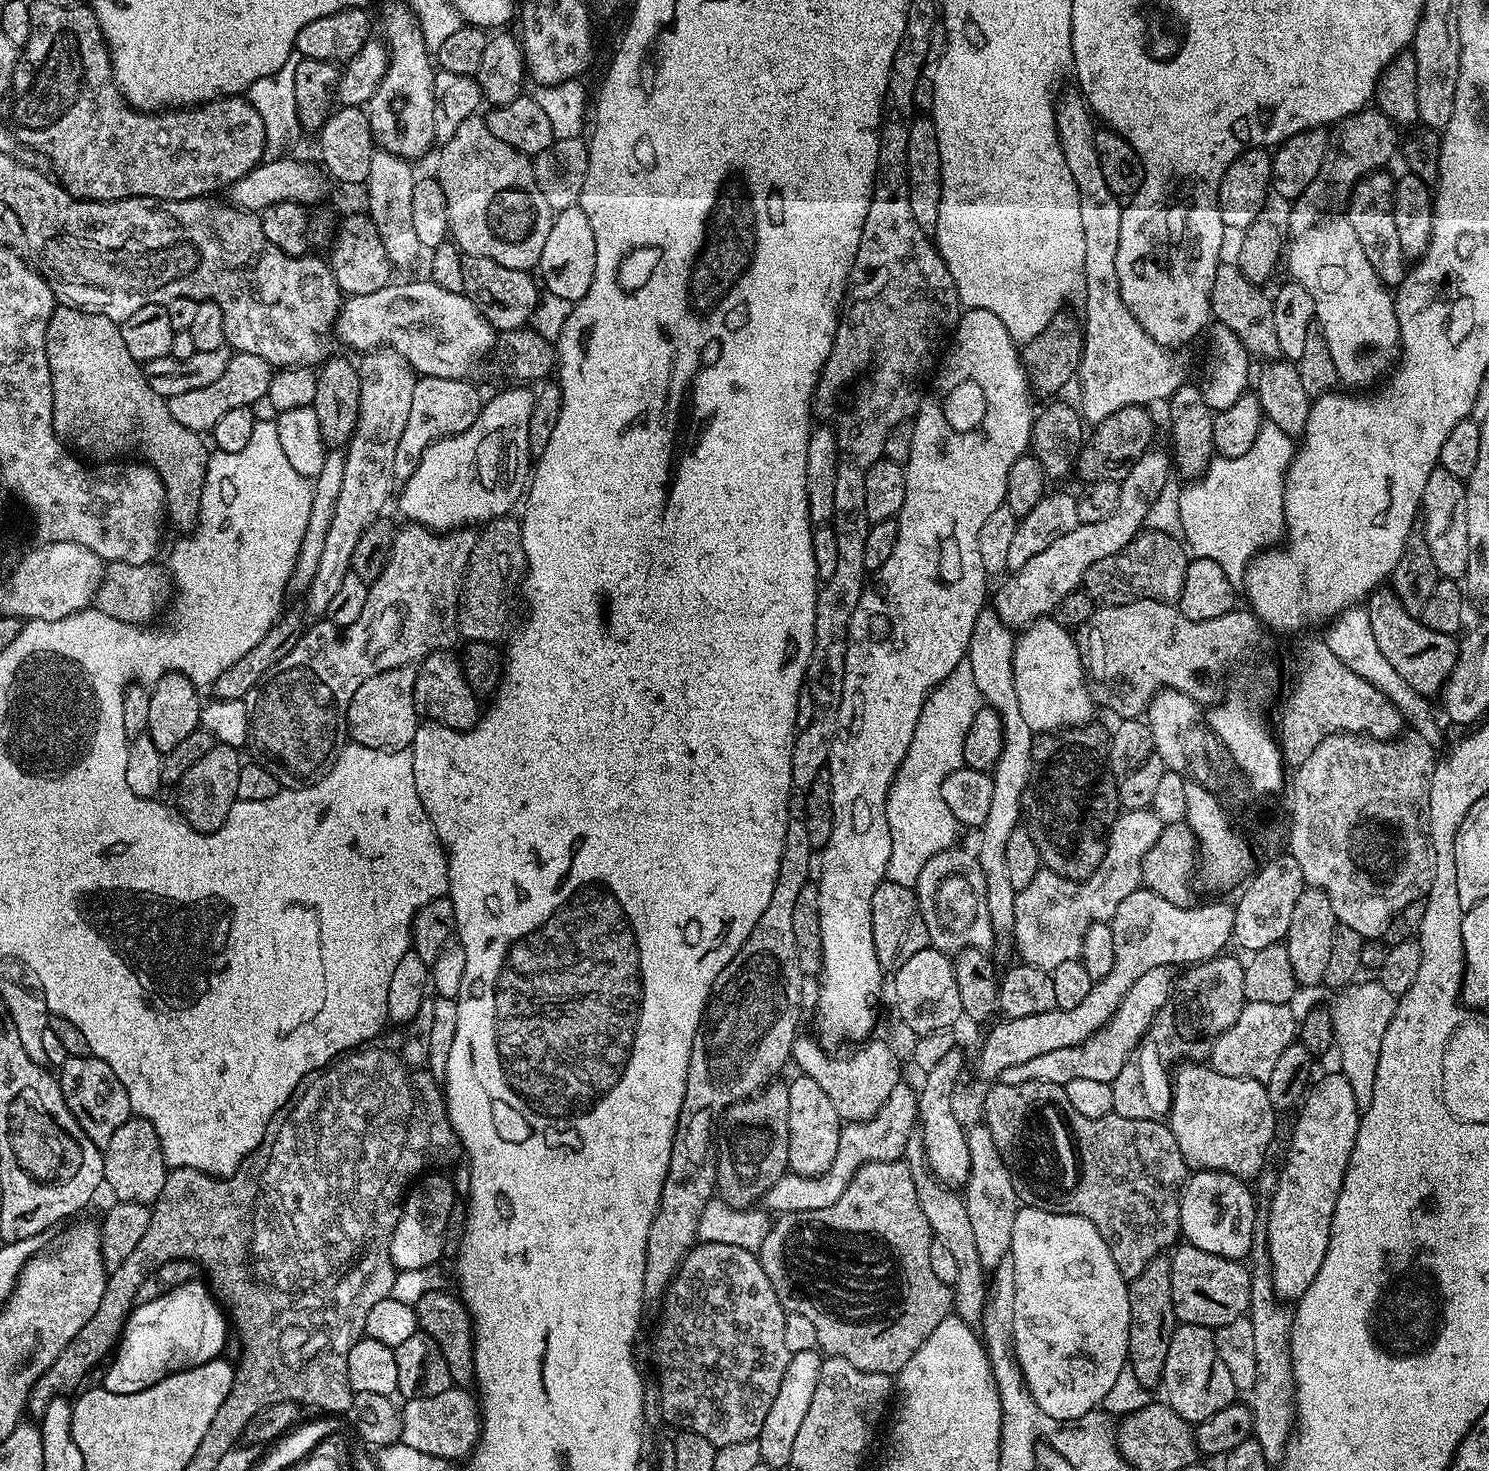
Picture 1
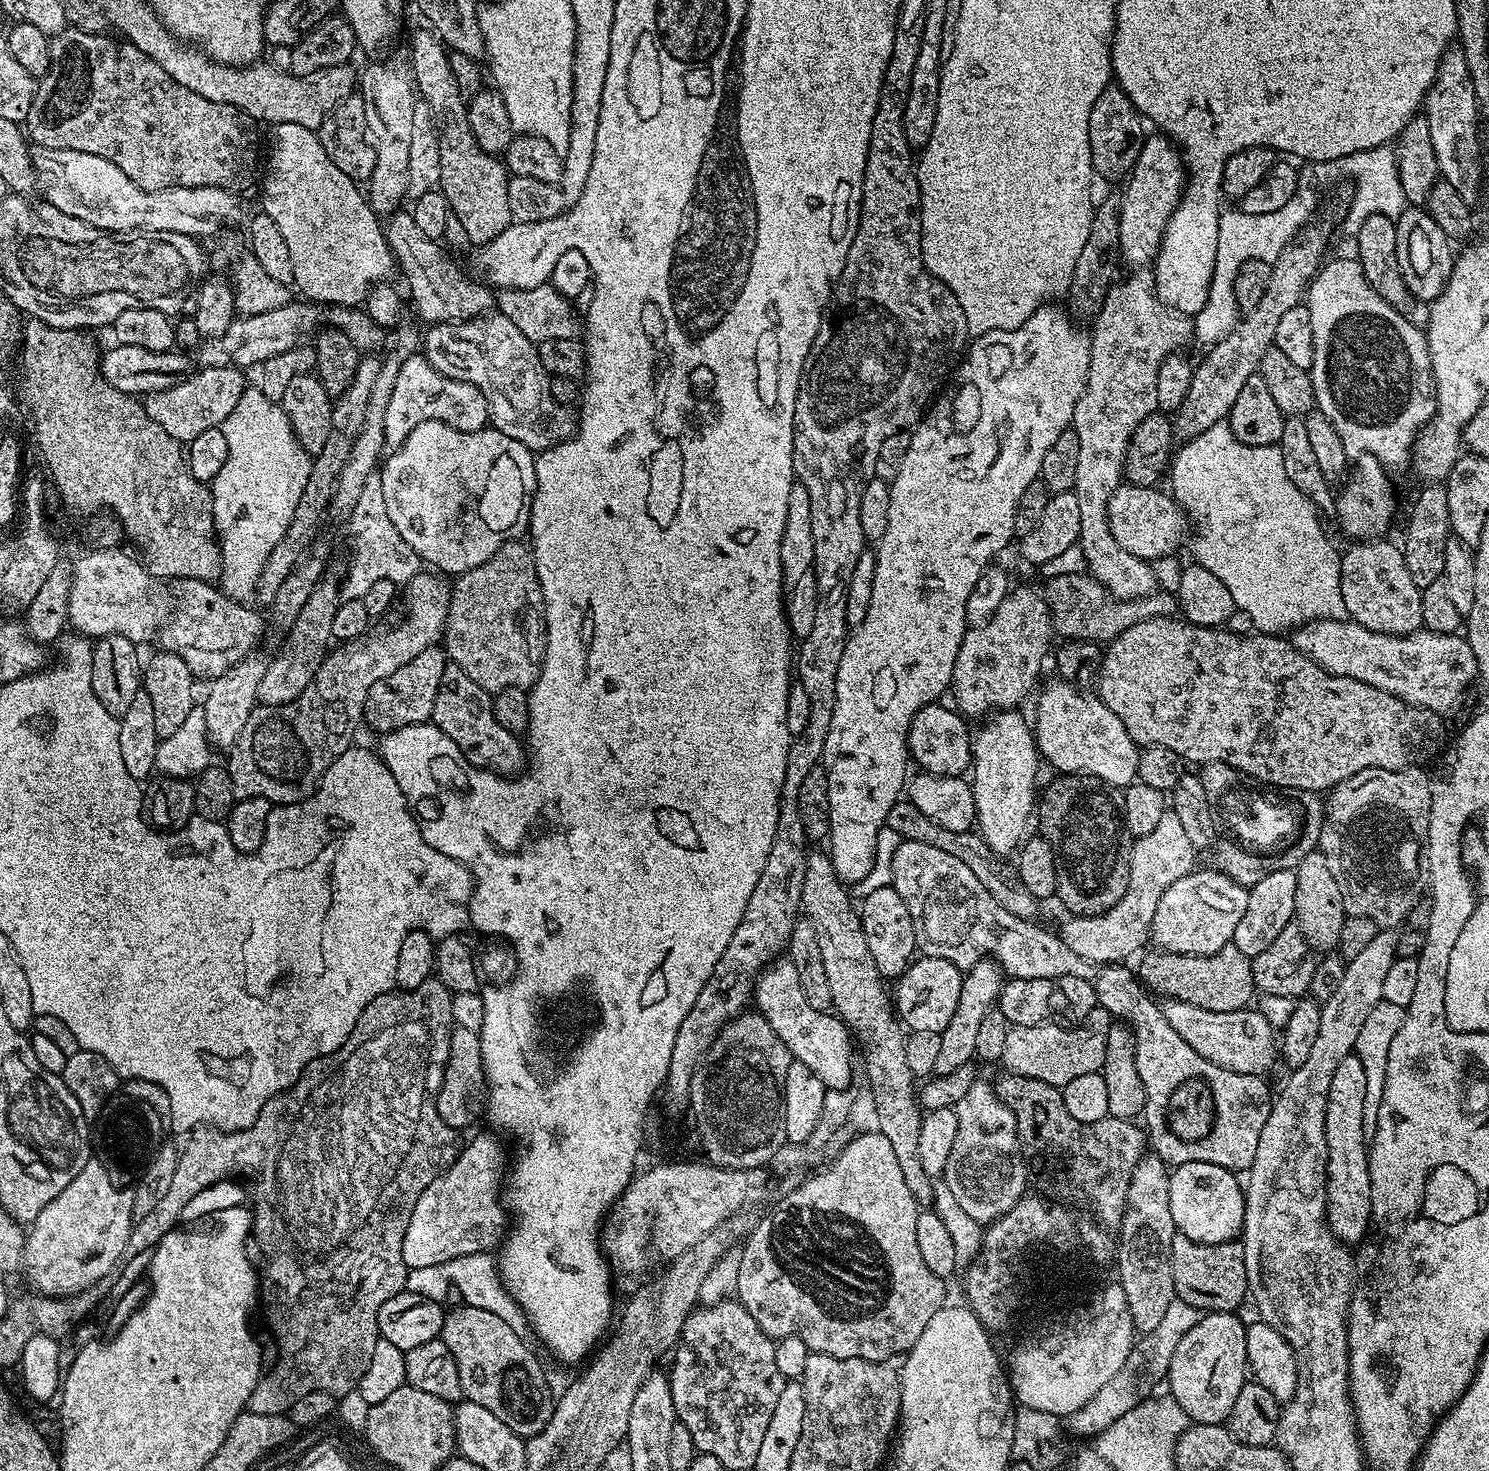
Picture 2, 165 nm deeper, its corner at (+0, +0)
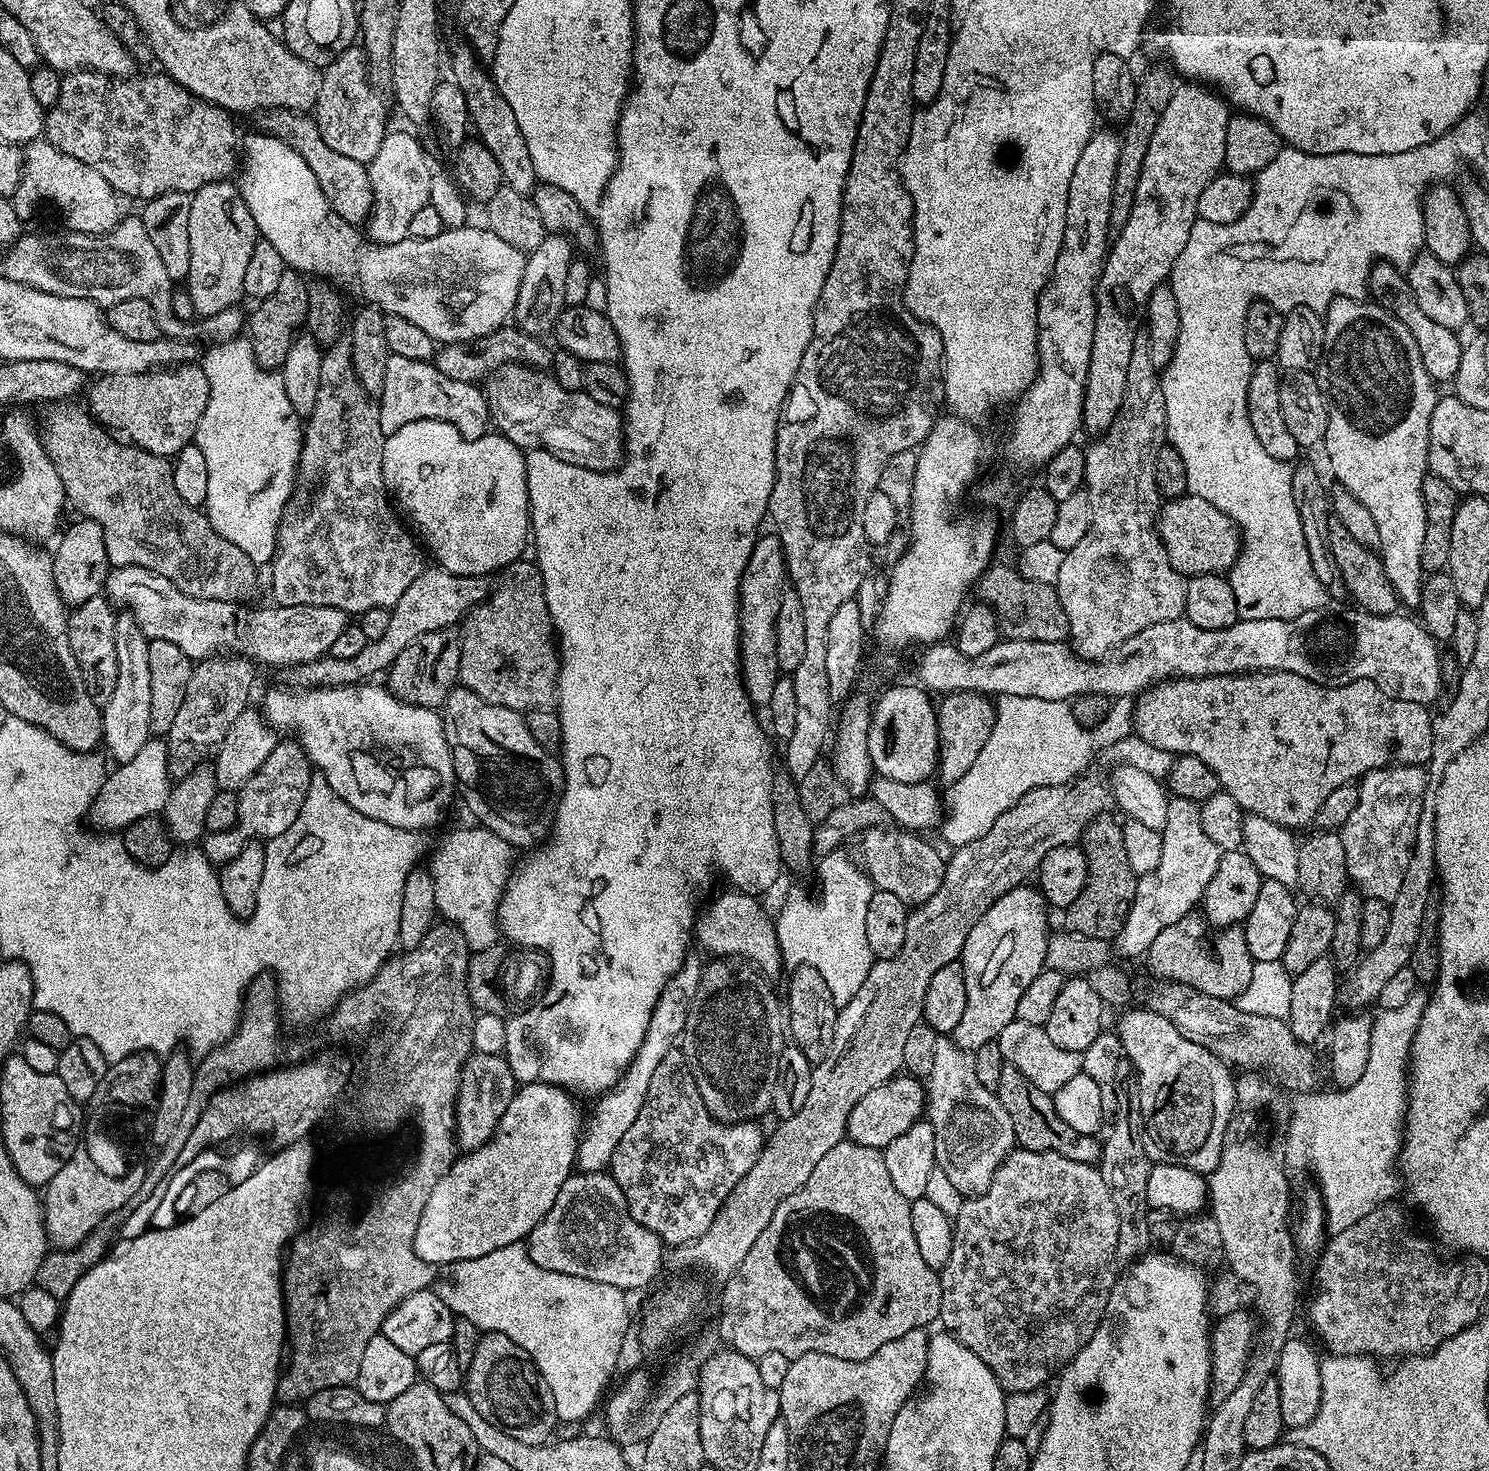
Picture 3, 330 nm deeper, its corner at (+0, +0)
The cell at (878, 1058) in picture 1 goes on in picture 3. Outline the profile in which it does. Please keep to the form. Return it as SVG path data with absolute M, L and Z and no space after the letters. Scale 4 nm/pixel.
M728 890L728 891L732 891L732 892L718 893L717 896L714 897L713 900L709 902L708 909L706 909L705 912L703 909L703 911L701 911L699 913L699 915L697 915L696 927L694 929L695 943L697 940L697 942L700 943L701 946L704 947L706 951L709 952L709 954L710 954L709 957L712 957L712 958L735 958L737 961L749 960L749 962L752 963L754 967L756 967L753 969L755 969L755 971L757 973L763 974L765 977L768 977L768 978L773 978L772 976L778 975L780 972L780 968L782 969L782 961L780 959L780 947L778 946L778 938L776 937L776 926L775 926L773 917L770 915L770 912L769 912L769 916L768 916L767 910L764 909L763 906L760 905L758 901L756 901L759 899L757 899L757 897L755 895L753 895L753 893L751 893L747 890Z

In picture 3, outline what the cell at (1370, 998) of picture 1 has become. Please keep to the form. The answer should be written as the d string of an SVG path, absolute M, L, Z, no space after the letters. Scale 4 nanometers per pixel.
M1416 987L1414 994L1410 994L1409 1000L1403 1006L1397 1006L1395 1010L1386 1010L1380 1008L1372 1016L1372 1029L1370 1030L1370 1055L1368 1056L1368 1065L1366 1071L1362 1074L1359 1082L1354 1082L1354 1086L1343 1090L1331 1090L1332 1092L1320 1092L1313 1090L1305 1092L1295 1097L1292 1104L1292 1122L1288 1125L1288 1150L1291 1153L1290 1160L1294 1165L1304 1168L1309 1164L1312 1172L1316 1175L1315 1187L1318 1189L1320 1199L1324 1201L1324 1222L1329 1233L1335 1234L1342 1230L1347 1230L1354 1226L1354 1222L1359 1222L1361 1218L1366 1218L1370 1210L1381 1208L1384 1204L1393 1199L1395 1192L1399 1193L1402 1188L1402 1181L1398 1175L1398 1161L1400 1158L1400 1145L1404 1143L1404 1114L1408 1111L1408 1059L1410 1050L1414 1042L1414 1034L1418 1030L1418 1022L1422 1022L1422 1014L1428 1005L1429 993L1423 987Z

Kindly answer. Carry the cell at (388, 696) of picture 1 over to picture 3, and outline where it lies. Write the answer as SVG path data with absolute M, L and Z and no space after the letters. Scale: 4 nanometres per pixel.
M451 627L422 634L422 638L410 642L410 646L398 654L386 673L386 679L387 687L396 695L397 700L423 708L439 709L460 679L459 631Z

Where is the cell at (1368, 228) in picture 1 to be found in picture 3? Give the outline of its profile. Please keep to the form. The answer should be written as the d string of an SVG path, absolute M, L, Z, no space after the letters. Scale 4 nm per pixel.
M1380 262L1372 269L1368 276L1368 289L1370 296L1375 303L1381 304L1387 312L1392 312L1414 334L1414 342L1418 346L1418 354L1422 354L1422 366L1426 366L1426 374L1434 382L1440 380L1455 381L1458 374L1458 362L1462 362L1462 354L1465 345L1460 344L1460 340L1453 329L1441 326L1439 322L1434 322L1426 314L1422 314L1422 306L1418 306L1418 298L1414 298L1414 290L1410 290L1410 282L1406 279L1405 273L1397 268L1395 264Z

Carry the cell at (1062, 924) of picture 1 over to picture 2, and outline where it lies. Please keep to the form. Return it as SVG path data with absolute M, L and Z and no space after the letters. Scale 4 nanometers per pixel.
M1165 810L1157 828L1152 833L1139 837L1131 845L1130 851L1130 882L1120 901L1100 916L1068 918L1064 929L1059 929L1058 932L1060 939L1066 942L1066 946L1070 946L1070 950L1074 950L1074 954L1097 966L1124 962L1129 959L1127 956L1135 957L1145 947L1143 944L1149 943L1154 912L1158 910L1158 902L1162 902L1162 894L1166 894L1170 882L1178 882L1178 878L1197 867L1198 850L1190 842L1178 814L1171 810Z

